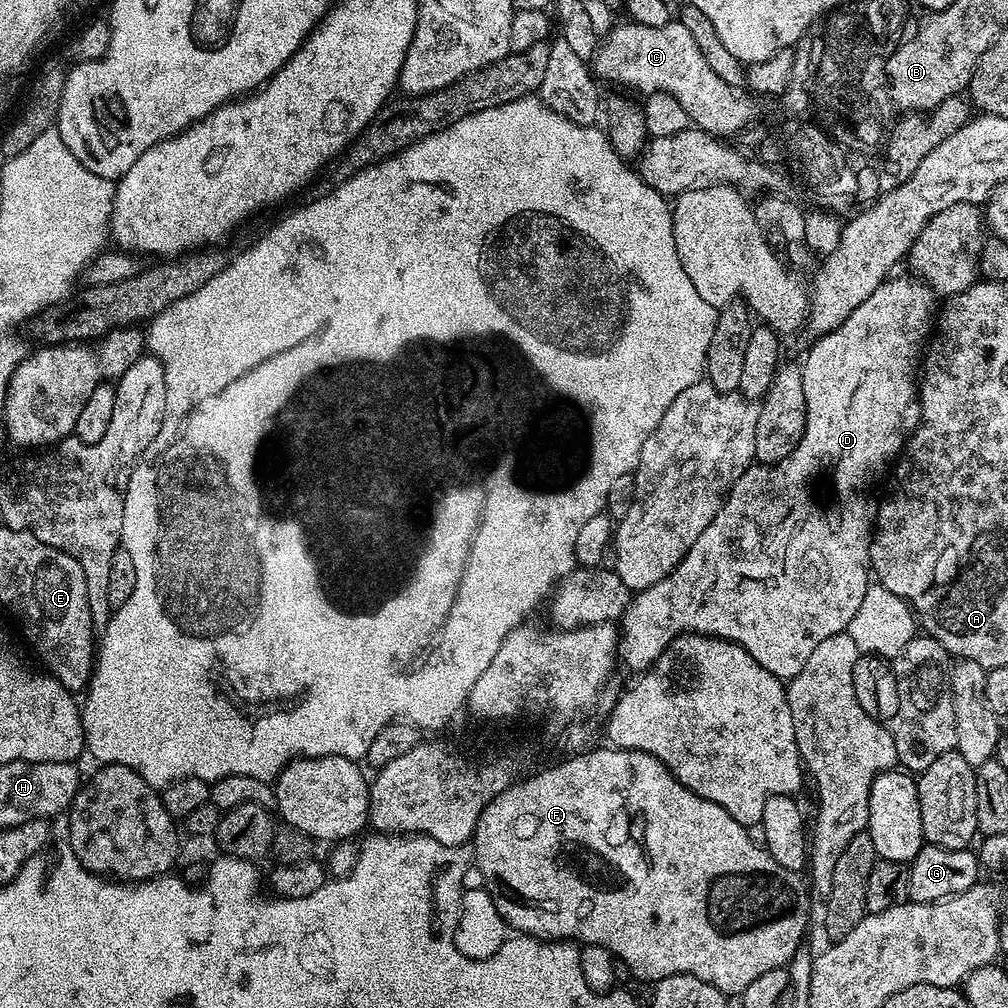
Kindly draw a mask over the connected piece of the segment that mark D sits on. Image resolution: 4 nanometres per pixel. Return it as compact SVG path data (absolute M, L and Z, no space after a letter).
M889 278L883 284L878 286L878 290L874 290L874 294L870 294L870 298L866 298L866 302L862 302L862 306L858 306L858 310L854 310L854 314L850 314L850 318L846 318L846 322L842 322L842 326L838 326L833 332L827 332L826 335L819 337L815 341L816 344L808 352L808 357L802 360L802 390L806 390L806 430L802 434L802 438L798 442L798 446L794 446L794 450L786 458L782 458L779 462L771 467L768 466L753 466L747 468L743 474L734 482L734 486L729 490L727 498L724 500L723 506L718 510L718 514L714 518L714 522L710 522L710 526L706 526L706 530L702 530L702 534L698 538L698 542L694 542L694 546L690 546L690 550L682 558L682 562L678 562L678 566L666 578L662 578L654 586L649 588L641 588L628 601L628 609L620 617L619 633L620 633L620 650L618 653L619 659L628 668L633 668L633 673L640 674L652 667L656 660L668 649L670 642L675 636L685 632L696 632L699 636L717 636L719 640L729 640L738 646L742 646L742 650L746 650L746 654L750 654L750 658L754 658L754 662L758 662L758 666L762 666L766 670L770 670L770 674L774 674L780 681L787 682L792 680L798 674L802 674L802 666L806 666L806 661L810 659L810 654L814 654L821 642L826 642L826 638L830 638L834 634L845 631L851 619L858 613L858 608L862 604L862 600L866 597L866 592L870 585L870 565L872 562L872 534L876 526L876 510L878 507L878 495L876 496L876 483L880 480L880 475L884 471L889 471L890 465L904 451L905 444L912 437L913 432L920 425L920 397L918 395L918 369L922 364L922 353L926 348L926 341L930 336L930 325L934 320L934 308L932 312L932 300L934 301L934 293L923 280L919 278L911 278L912 280L895 280Z

